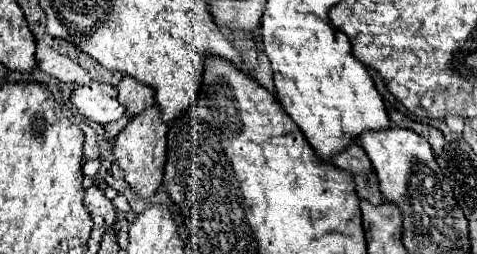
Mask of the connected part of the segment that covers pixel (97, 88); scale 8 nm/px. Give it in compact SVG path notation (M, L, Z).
M89 81L87 85L75 87L71 93L71 103L83 117L101 125L119 121L125 115L125 107L117 101L117 89L107 83Z

